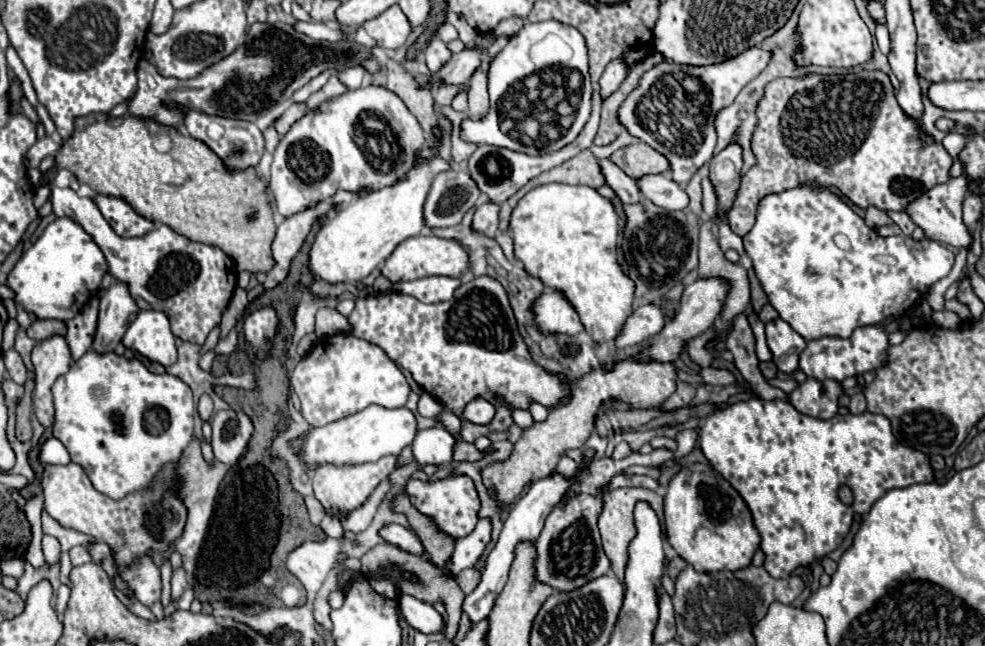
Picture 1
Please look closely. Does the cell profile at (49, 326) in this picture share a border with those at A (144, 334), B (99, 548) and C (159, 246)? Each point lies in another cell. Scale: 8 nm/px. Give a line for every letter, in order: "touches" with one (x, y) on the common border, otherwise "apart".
A: apart
B: apart
C: apart

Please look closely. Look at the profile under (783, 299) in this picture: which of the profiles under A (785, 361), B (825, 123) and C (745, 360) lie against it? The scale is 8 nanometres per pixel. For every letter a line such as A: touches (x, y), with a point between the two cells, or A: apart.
A: touches (794, 329)
B: touches (778, 192)
C: apart

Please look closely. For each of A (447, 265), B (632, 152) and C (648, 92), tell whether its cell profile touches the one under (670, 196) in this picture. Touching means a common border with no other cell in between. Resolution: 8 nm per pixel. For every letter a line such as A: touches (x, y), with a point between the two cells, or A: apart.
A: apart
B: touches (652, 174)
C: touches (674, 180)

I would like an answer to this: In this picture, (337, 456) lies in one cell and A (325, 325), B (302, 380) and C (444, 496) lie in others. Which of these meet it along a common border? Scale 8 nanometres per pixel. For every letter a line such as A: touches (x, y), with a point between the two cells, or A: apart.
A: apart
B: touches (359, 411)
C: apart

